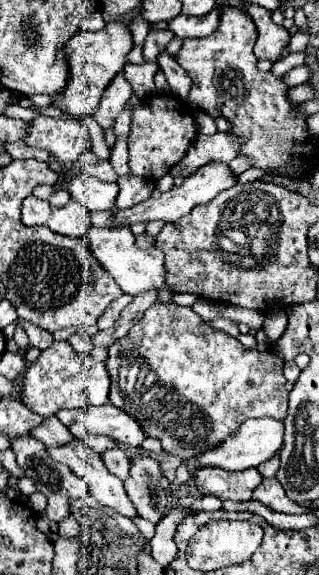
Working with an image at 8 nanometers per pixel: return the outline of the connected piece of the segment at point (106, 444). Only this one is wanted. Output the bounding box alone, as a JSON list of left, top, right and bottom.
[85,437,115,453]

